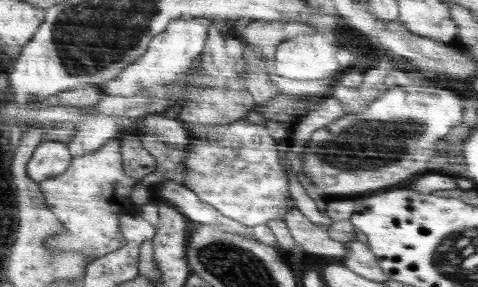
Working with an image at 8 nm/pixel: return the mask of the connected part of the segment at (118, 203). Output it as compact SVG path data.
M116 137L108 140L100 150L74 158L64 174L39 183L42 196L46 199L46 207L65 228L59 235L50 237L45 242L45 246L63 252L81 252L91 260L118 254L122 247L122 240L125 240L125 236L119 231L118 215L124 215L129 210L136 209L130 201L132 189L136 187L138 182L125 172L124 158L121 157L120 140Z

